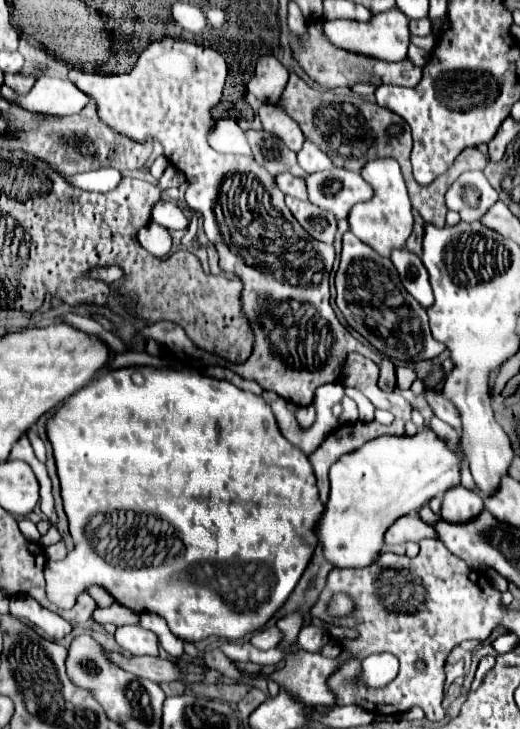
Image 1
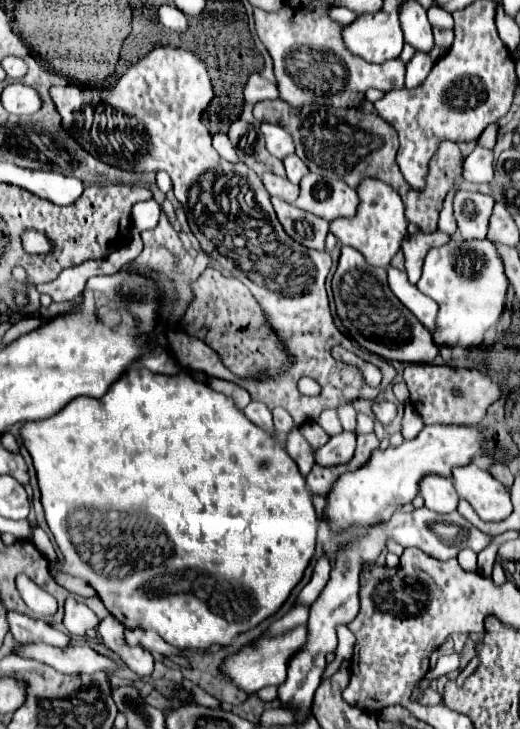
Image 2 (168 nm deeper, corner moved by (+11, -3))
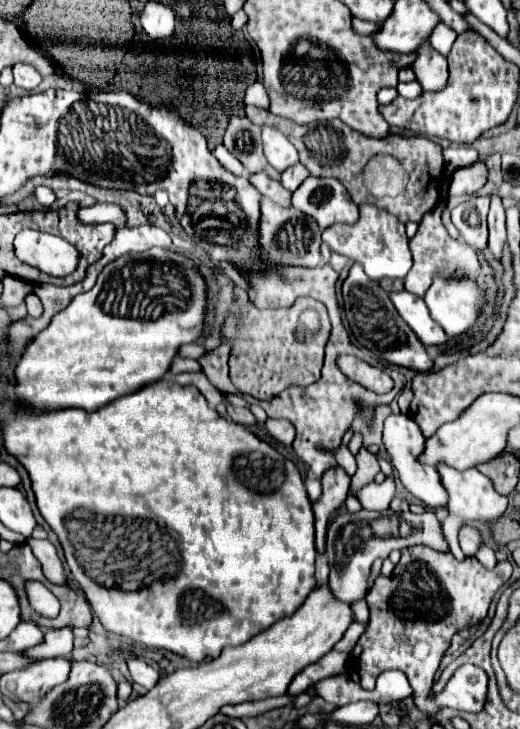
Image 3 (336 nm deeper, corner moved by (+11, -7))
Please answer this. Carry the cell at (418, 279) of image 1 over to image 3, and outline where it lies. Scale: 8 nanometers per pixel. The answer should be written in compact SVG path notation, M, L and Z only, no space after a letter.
M406 290L402 292L392 292L390 300L394 302L398 314L406 320L406 324L416 332L416 336L426 344L446 344L448 336L446 332L432 320L430 310L422 298L416 298L414 294L408 294Z

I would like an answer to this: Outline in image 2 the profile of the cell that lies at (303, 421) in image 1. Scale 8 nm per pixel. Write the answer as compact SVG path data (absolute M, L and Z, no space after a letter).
M292 430L286 436L286 452L292 456L292 460L298 464L300 472L306 476L314 466L314 450L306 442L306 438L300 434L300 430Z

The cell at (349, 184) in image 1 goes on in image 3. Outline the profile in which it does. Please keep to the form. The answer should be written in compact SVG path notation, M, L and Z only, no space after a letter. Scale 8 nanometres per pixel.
M308 176L292 194L292 206L314 218L322 230L336 222L354 224L358 220L358 206L336 178Z

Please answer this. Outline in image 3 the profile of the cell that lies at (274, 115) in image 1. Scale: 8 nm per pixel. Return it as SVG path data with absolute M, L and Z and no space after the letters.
M264 126L262 128L262 142L264 142L264 156L266 160L280 172L284 172L288 166L298 162L298 152L290 144L290 140L278 132L276 128Z

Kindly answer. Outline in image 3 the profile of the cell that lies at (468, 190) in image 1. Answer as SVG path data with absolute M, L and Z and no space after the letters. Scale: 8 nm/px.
M474 196L452 210L452 222L458 228L460 236L472 248L478 250L484 250L488 242L488 228L486 228L488 206L490 206L488 196Z

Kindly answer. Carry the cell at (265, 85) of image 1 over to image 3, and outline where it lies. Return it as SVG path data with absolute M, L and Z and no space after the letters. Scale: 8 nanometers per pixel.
M254 82L246 88L244 104L252 104L252 106L258 106L258 108L268 108L270 106L270 98L268 98L262 82Z

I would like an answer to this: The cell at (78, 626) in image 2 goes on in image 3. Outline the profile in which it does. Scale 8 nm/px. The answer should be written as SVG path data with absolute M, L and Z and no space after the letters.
M72 626L48 630L44 636L46 636L44 644L34 646L32 650L26 650L30 658L42 660L42 658L54 658L54 656L68 656L72 652L72 642L74 642Z

